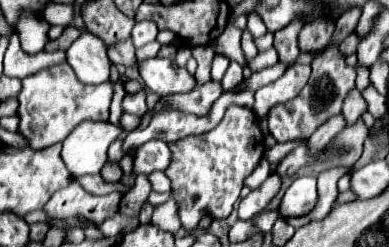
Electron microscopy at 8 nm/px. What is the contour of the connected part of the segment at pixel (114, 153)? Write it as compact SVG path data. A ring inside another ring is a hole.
M123 131L118 138L110 145L108 149L108 162L118 162L125 155L122 150L122 144L128 132Z

